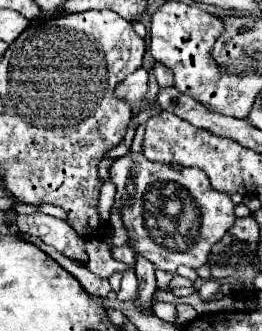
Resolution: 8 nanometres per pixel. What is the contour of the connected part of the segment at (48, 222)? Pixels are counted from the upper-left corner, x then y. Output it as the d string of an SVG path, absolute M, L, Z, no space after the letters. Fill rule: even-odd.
M34 211L30 215L16 215L16 227L22 233L38 237L46 245L56 247L62 255L86 263L88 255L84 251L84 239L66 223L56 217Z

